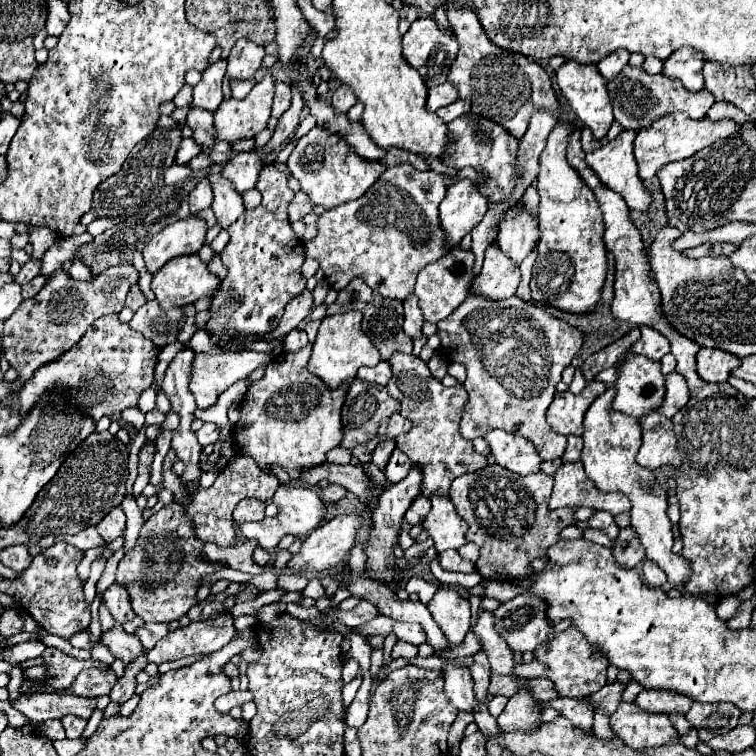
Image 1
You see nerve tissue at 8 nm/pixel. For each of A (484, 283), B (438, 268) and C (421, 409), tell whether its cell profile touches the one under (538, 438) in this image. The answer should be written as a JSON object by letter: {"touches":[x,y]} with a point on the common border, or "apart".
{"A":{"touches":[490,299]},"B":{"touches":[455,309]},"C":{"touches":[462,414]}}

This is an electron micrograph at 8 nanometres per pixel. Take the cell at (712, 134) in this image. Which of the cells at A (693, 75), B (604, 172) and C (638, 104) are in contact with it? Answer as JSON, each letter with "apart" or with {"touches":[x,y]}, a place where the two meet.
{"A":"apart","B":{"touches":[635,159]},"C":{"touches":[671,113]}}

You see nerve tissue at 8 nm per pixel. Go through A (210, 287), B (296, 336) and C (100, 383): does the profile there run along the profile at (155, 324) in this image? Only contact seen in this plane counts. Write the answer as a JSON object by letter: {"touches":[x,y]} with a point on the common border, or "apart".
{"A":{"touches":[163,309]},"B":"apart","C":{"touches":[143,335]}}

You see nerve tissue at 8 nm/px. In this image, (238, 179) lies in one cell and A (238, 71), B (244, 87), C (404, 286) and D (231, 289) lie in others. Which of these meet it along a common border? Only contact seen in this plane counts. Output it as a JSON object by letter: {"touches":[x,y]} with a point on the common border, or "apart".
{"A":"apart","B":"apart","C":"apart","D":{"touches":[258,175]}}

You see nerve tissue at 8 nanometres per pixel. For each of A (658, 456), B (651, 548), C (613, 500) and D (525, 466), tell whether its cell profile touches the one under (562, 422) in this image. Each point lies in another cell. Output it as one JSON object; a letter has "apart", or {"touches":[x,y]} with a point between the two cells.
{"A":"apart","B":{"touches":[588,408]},"C":"apart","D":"apart"}

